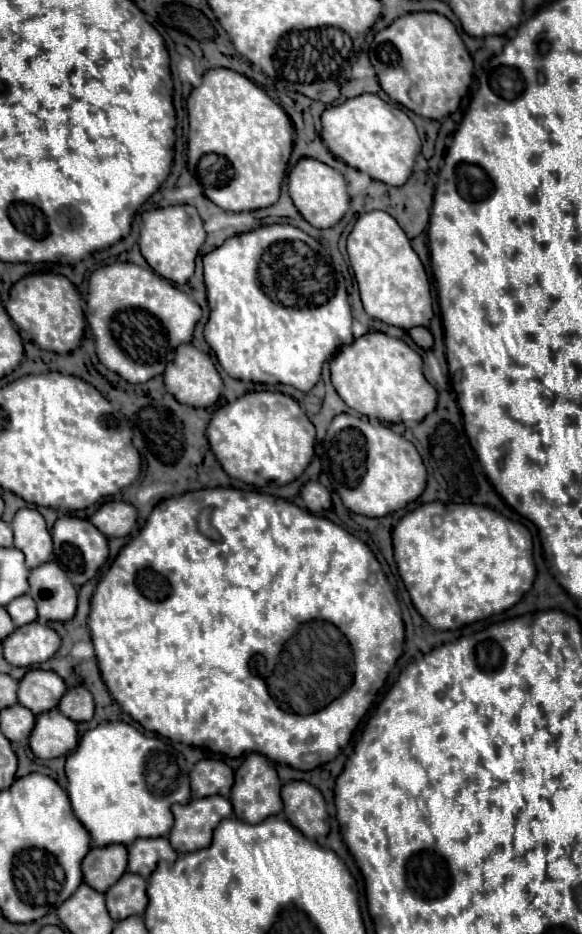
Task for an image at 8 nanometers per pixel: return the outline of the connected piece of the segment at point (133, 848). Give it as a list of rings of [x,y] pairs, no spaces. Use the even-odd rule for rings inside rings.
[[[165,836],[137,838],[129,846],[129,870],[133,874],[141,874],[143,878],[149,878],[149,874],[155,870],[159,860],[173,862],[175,858],[177,858],[177,852],[171,848]]]

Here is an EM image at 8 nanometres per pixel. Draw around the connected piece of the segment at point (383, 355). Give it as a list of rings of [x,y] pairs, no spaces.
[[[367,332],[365,336],[353,340],[349,346],[343,346],[339,354],[331,360],[331,382],[337,394],[343,398],[343,402],[349,408],[357,410],[359,414],[365,414],[371,420],[393,422],[393,424],[403,422],[403,420],[421,422],[421,418],[433,412],[437,404],[437,390],[423,376],[421,356],[411,346],[407,346],[403,340],[391,338],[383,332]]]

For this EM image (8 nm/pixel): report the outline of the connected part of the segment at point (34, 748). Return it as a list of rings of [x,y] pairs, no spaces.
[[[57,708],[41,712],[29,734],[29,748],[41,760],[65,756],[77,748],[77,724]]]

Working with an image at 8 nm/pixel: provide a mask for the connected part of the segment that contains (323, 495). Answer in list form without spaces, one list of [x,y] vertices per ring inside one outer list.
[[[307,482],[301,490],[303,504],[309,512],[319,512],[331,508],[331,494],[321,482]]]

